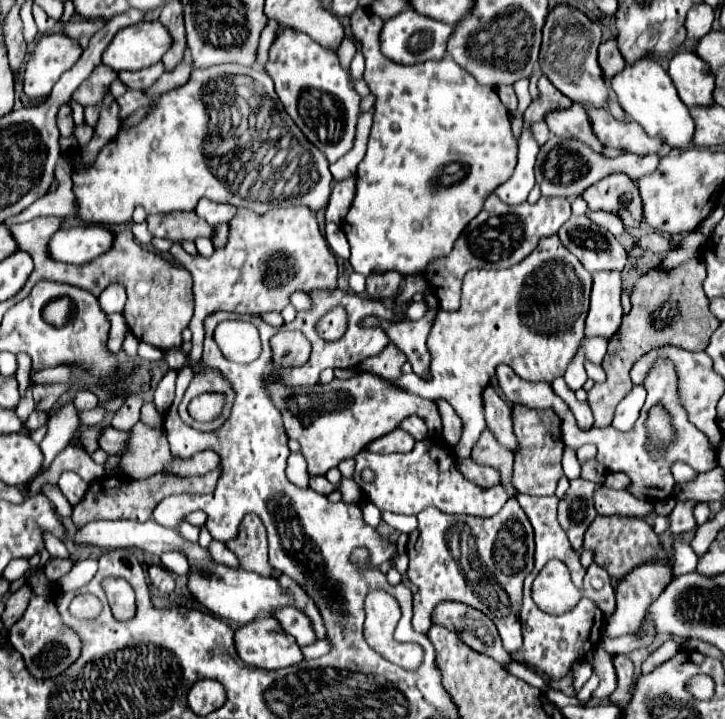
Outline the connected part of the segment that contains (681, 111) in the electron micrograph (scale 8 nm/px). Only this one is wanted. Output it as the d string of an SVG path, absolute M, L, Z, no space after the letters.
M638 59L632 65L626 65L620 73L612 77L612 91L624 113L642 125L648 135L660 135L670 147L686 149L692 143L694 123L688 113L688 107L676 95L672 81L666 69L654 59Z

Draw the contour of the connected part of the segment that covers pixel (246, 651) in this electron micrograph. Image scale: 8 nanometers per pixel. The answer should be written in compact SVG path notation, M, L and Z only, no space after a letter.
M272 617L254 619L254 623L236 629L234 643L238 657L258 669L276 671L302 661L296 641Z

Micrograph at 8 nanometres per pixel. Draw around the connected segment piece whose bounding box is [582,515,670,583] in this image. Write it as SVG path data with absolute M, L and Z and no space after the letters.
M596 517L586 535L584 535L584 545L582 549L594 549L594 563L598 563L600 567L604 567L610 577L614 579L614 583L618 583L632 567L636 567L638 563L644 563L652 557L670 557L668 553L664 553L658 547L658 535L654 533L654 529L638 517Z

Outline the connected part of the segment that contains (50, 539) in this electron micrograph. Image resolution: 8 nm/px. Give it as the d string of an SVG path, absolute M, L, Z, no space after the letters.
M44 533L42 541L44 541L44 547L46 547L46 551L48 551L52 557L68 557L68 551L66 551L64 543L62 543L60 539L56 539L54 535L50 535L50 533Z

